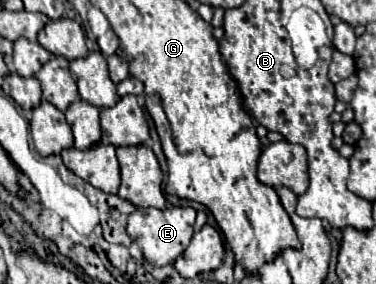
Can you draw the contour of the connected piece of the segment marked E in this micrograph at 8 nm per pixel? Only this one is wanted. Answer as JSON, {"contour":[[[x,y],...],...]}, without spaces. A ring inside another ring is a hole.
{"contour":[[[168,205],[166,209],[136,209],[128,217],[128,235],[138,243],[140,251],[144,253],[144,259],[148,259],[152,265],[168,265],[172,263],[190,243],[194,233],[194,219],[196,211],[192,207],[176,207]]]}

